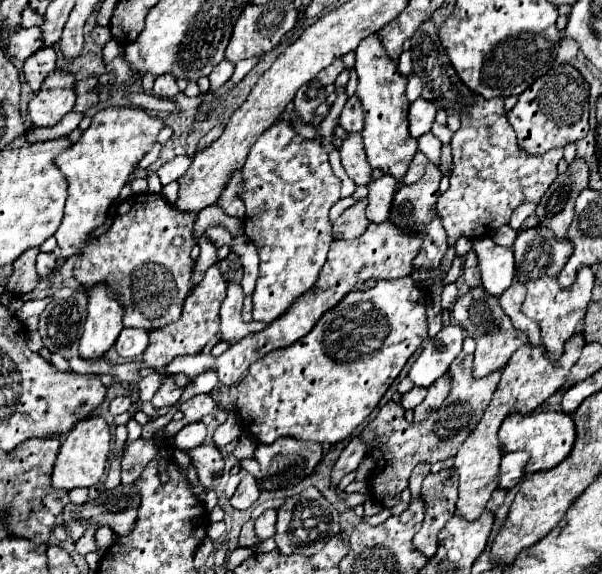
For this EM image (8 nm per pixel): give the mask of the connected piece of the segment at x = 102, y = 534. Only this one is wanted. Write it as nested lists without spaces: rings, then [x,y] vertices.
[[[109,526],[100,527],[95,534],[99,547],[109,547],[114,541],[115,533]]]

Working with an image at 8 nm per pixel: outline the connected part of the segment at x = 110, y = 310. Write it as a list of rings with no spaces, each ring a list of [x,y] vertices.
[[[95,285],[85,289],[85,293],[89,295],[89,305],[79,355],[81,359],[101,359],[115,345],[123,329],[123,307],[107,285]]]

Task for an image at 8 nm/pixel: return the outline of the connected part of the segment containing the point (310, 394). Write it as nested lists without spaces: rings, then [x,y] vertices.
[[[411,277],[395,281],[377,281],[369,291],[349,293],[337,307],[327,311],[315,329],[291,347],[271,351],[255,361],[243,381],[237,385],[237,413],[245,431],[259,443],[273,443],[279,437],[295,437],[315,443],[341,443],[347,439],[379,405],[385,391],[401,373],[407,359],[421,347],[427,337],[427,297]]]

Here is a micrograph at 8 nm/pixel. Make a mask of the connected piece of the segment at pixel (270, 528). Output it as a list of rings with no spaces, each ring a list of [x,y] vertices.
[[[267,509],[255,521],[255,533],[257,533],[259,541],[265,541],[265,539],[269,539],[269,537],[275,535],[275,521],[277,521],[277,511],[275,509]]]

